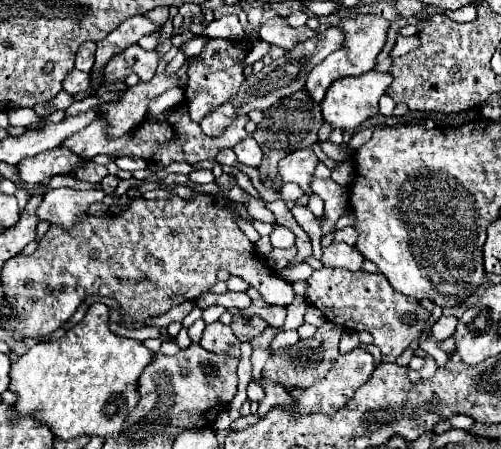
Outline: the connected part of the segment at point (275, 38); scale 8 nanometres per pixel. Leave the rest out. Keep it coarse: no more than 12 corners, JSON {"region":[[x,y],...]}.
{"region":[[285,22],[263,28],[263,40],[293,50],[317,36],[311,28],[291,28]]}

